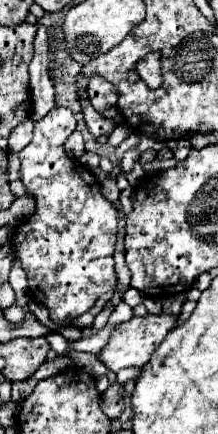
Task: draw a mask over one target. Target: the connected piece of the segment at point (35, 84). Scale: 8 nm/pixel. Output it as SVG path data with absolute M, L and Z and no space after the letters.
M38 25L34 39L34 59L30 63L30 91L32 91L32 121L38 121L54 109L54 85L48 77L48 33Z

